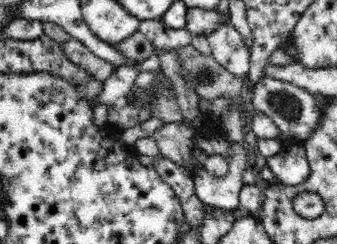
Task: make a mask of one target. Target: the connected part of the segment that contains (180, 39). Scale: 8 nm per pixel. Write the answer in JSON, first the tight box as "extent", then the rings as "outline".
{"extent":[137,19,191,51],"outline":[[[161,19],[139,20],[137,29],[153,47],[158,47],[165,51],[177,50],[190,44],[191,33],[186,29],[172,29]]]}

